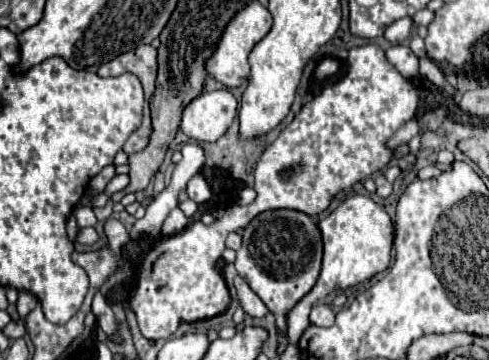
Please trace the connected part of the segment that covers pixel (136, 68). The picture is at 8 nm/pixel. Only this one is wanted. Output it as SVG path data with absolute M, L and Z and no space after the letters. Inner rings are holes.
M141 45L133 51L127 51L117 59L101 65L97 75L109 77L109 75L119 75L121 71L129 71L137 75L145 93L153 93L155 77L157 77L157 49L151 45Z

